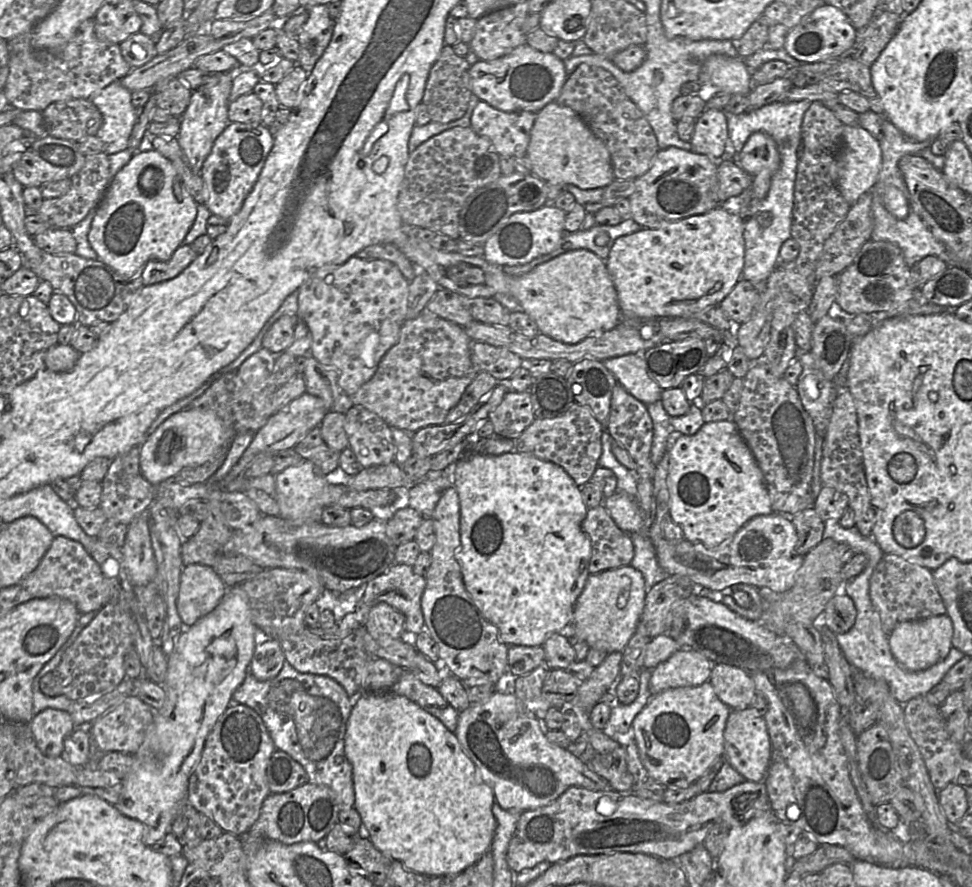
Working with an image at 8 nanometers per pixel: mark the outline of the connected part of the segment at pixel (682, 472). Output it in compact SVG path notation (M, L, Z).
M733 417L705 422L693 435L673 431L668 439L670 493L669 513L683 530L684 539L715 548L731 538L750 519L774 512L762 470L742 437Z

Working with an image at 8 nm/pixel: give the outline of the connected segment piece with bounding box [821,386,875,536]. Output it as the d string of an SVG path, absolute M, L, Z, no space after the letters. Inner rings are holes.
M846 386L838 390L824 439L821 480L824 486L835 488L848 496L849 506L855 512L855 526L862 535L872 536L875 511L870 501L870 492L864 470L856 404L851 391Z

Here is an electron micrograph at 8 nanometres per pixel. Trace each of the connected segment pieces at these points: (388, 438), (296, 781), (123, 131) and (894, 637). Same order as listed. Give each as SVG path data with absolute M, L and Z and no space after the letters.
M346 405L344 429L349 448L363 468L395 461L391 427L378 415L359 405Z
M275 750L266 766L270 794L291 791L308 782L304 768L286 752Z
M116 80L88 98L103 117L96 136L104 143L107 155L128 148L129 137L136 119L136 108L131 103L132 92Z
M948 614L899 623L889 634L889 645L895 659L911 671L927 669L944 660L950 652L954 628Z

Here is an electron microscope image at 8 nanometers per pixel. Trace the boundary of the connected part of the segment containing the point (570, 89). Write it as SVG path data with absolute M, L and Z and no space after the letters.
M580 64L567 77L556 102L575 111L604 142L611 156L615 179L636 179L651 168L659 151L655 133L611 73L598 66Z

